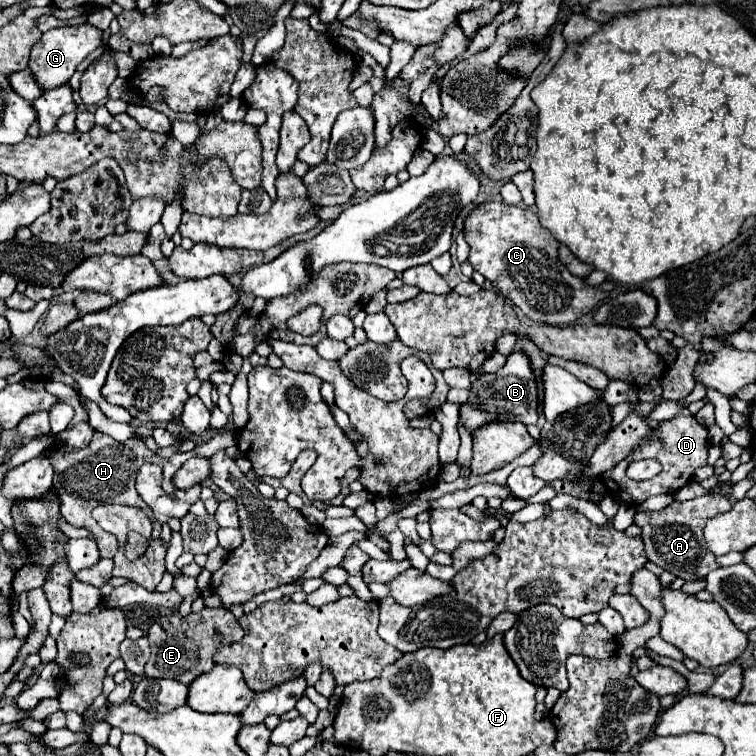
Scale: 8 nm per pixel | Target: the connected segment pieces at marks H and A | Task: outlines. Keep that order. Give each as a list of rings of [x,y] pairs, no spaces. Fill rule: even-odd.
[[[99,431],[93,435],[93,441],[83,449],[73,449],[73,447],[67,447],[67,445],[53,447],[51,449],[51,465],[53,465],[53,471],[55,471],[53,483],[59,481],[57,493],[61,497],[61,515],[73,527],[85,527],[93,533],[93,539],[97,541],[101,557],[111,559],[117,553],[117,539],[111,533],[103,531],[97,525],[97,521],[91,517],[91,509],[105,505],[105,503],[123,503],[123,505],[135,505],[135,507],[139,505],[139,509],[143,509],[149,515],[149,519],[153,523],[153,539],[157,539],[161,535],[159,533],[161,525],[151,515],[149,505],[143,503],[141,495],[135,489],[137,471],[141,469],[143,463],[157,463],[163,469],[163,481],[161,481],[163,491],[175,491],[175,487],[171,483],[173,473],[177,471],[177,467],[181,467],[181,463],[185,463],[185,459],[195,457],[195,455],[197,455],[195,451],[189,451],[189,453],[177,453],[169,459],[161,459],[151,449],[147,449],[143,439],[129,439],[125,443],[119,443],[113,437],[99,433]]]
[[[705,493],[691,501],[673,501],[661,511],[637,511],[633,523],[645,529],[645,555],[651,563],[659,565],[663,571],[675,573],[683,581],[695,581],[707,577],[709,571],[719,567],[715,561],[717,557],[709,551],[709,547],[705,547],[703,527],[709,517],[717,517],[719,513],[725,513],[731,507],[733,503],[723,495]]]

